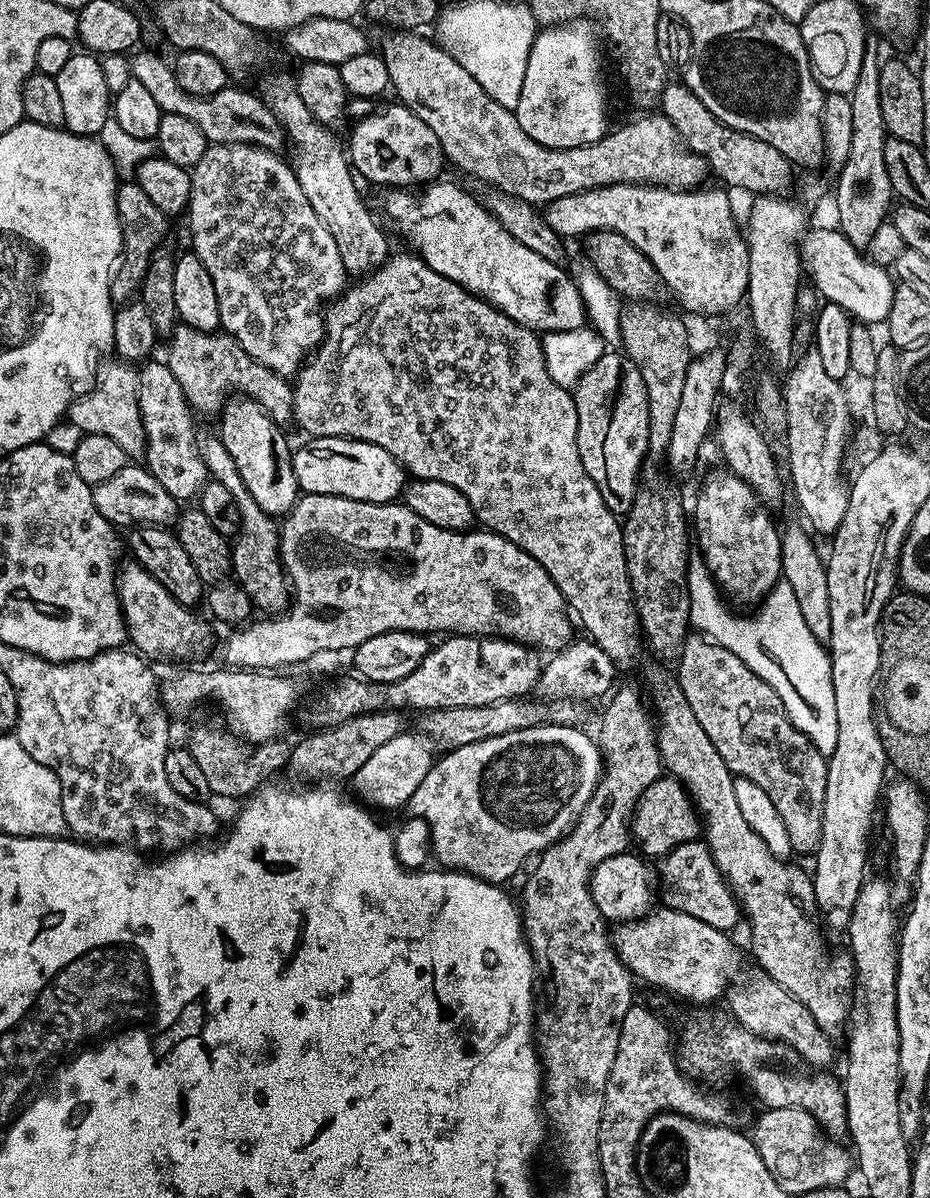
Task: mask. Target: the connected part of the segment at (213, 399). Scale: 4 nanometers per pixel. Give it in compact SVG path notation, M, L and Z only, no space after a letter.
M180 322L172 329L170 339L172 341L168 344L166 357L168 369L170 374L174 374L174 378L178 378L182 394L197 413L216 411L219 413L229 397L239 394L241 397L258 402L258 406L262 406L264 413L276 424L284 426L287 425L287 420L293 419L293 385L285 377L274 374L274 370L270 370L262 362L250 358L250 354L246 354L240 343L227 332L223 330L203 332Z

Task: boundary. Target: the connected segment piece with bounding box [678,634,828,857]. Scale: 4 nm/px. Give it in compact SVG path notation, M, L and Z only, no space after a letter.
M692 634L684 641L678 657L682 694L686 694L698 726L706 730L706 738L714 742L714 750L722 754L722 762L726 762L733 777L750 778L750 782L766 790L782 822L786 822L793 853L811 857L822 834L827 759L802 730L792 725L778 694L738 654L713 640Z

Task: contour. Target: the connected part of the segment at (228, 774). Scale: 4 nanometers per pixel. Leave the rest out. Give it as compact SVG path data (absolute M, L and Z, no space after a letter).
M200 724L189 734L186 742L186 748L198 762L213 797L247 797L257 786L271 781L275 777L272 776L275 772L283 773L287 769L288 759L292 753L292 744L289 741L277 738L261 744L250 744L223 727L220 728L215 728L212 724Z

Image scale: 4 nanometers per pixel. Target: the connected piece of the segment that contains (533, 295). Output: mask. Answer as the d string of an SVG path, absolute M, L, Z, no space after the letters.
M440 178L431 184L417 186L413 189L384 188L380 196L381 210L396 223L397 230L400 231L406 239L412 240L413 246L411 245L411 247L415 249L421 260L425 260L428 263L430 270L434 270L438 274L442 274L446 278L458 282L458 286L462 286L467 292L472 292L476 296L483 296L484 299L489 300L499 312L506 313L511 320L518 322L522 326L531 328L532 331L537 334L557 332L558 330L578 330L579 328L585 327L586 311L584 308L584 299L580 297L580 288L576 285L575 279L573 279L571 275L568 277L567 274L563 272L564 268L561 267L561 265L547 261L546 258L542 258L541 255L534 253L529 247L522 246L522 244L514 238L514 235L510 234L508 230L496 221L496 217L484 207L479 199L475 200L470 193L463 192L458 185L451 184L450 181L444 179L445 178Z

